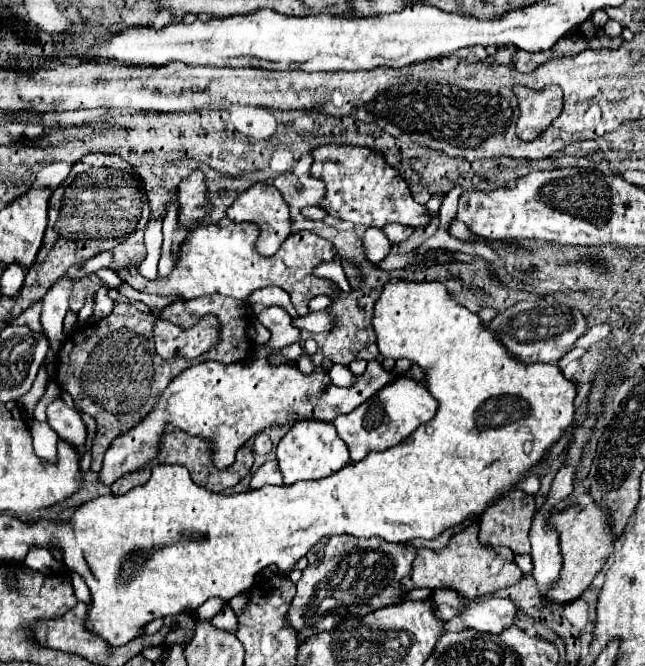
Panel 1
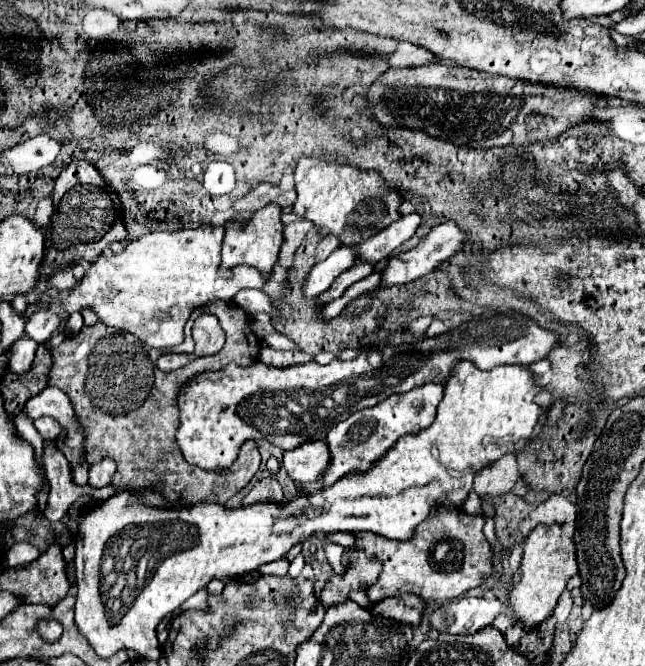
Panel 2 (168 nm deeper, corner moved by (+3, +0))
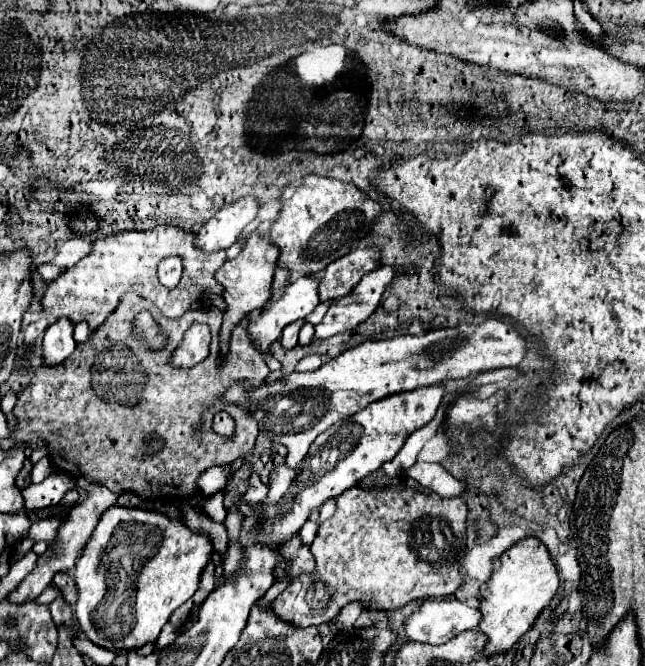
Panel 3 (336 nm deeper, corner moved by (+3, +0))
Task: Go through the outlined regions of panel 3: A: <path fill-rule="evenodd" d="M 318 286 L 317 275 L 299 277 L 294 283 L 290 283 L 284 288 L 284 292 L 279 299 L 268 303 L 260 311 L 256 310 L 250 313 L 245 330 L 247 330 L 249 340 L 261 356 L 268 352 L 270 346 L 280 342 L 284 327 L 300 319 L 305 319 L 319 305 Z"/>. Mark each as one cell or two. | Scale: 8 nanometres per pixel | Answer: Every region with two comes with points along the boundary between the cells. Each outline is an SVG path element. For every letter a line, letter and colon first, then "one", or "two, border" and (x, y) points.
A: one

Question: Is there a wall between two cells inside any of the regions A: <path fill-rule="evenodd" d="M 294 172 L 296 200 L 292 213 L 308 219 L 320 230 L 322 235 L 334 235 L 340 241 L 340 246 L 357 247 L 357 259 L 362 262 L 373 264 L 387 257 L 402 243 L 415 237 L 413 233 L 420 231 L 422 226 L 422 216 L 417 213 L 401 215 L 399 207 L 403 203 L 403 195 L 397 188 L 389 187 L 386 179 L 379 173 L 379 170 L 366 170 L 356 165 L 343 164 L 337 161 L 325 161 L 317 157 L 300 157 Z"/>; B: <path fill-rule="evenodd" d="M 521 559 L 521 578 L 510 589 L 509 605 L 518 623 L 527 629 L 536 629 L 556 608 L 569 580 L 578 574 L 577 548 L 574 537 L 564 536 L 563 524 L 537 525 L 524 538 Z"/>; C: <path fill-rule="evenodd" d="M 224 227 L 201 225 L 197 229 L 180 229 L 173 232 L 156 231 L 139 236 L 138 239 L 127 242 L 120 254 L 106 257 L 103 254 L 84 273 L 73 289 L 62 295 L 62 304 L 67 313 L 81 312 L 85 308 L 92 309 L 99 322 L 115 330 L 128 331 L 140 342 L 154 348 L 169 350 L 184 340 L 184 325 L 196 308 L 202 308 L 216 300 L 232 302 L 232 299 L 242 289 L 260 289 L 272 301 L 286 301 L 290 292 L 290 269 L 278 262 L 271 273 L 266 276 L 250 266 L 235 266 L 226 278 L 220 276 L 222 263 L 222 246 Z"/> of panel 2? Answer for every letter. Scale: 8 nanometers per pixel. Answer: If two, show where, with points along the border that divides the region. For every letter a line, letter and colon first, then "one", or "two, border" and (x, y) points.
A: two, border (401, 215), (398, 219), (366, 238), (357, 247)
B: one
C: one

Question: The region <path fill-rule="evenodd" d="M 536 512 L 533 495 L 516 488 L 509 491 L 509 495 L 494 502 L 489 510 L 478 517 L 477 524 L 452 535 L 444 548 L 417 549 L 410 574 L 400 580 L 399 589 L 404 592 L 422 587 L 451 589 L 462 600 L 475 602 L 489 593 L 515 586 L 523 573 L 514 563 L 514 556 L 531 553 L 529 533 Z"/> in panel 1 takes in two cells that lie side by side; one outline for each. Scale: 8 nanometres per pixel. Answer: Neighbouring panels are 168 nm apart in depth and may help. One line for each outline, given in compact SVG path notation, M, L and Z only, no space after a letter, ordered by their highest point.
M515 488L509 491L509 495L505 495L502 499L494 502L489 510L486 510L483 515L478 517L478 541L481 544L488 544L488 546L510 548L514 554L530 554L531 541L529 533L536 512L534 496Z
M472 524L450 537L440 550L417 549L409 575L403 577L399 589L409 592L416 588L451 589L466 602L481 600L489 593L515 586L522 578L522 571L514 563L514 552L503 546L488 546L478 541L478 526Z

